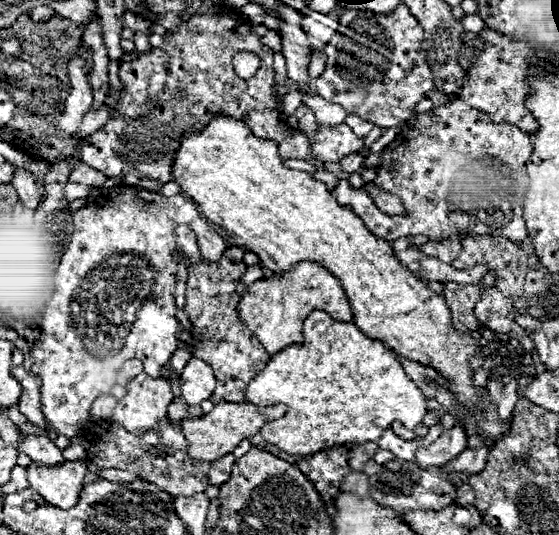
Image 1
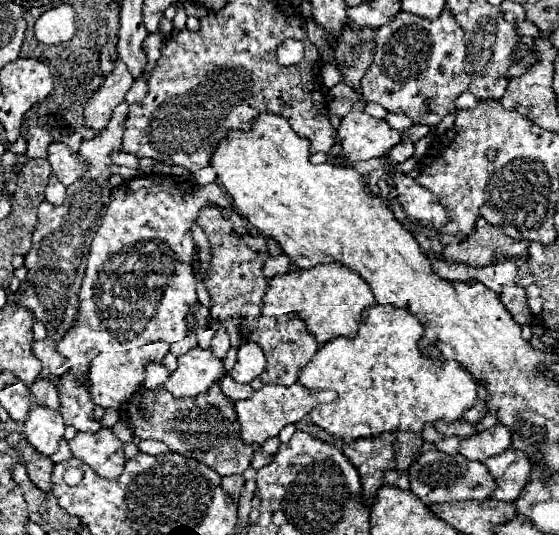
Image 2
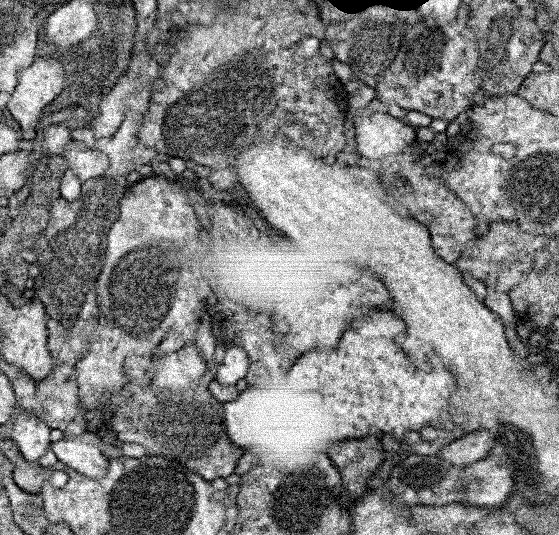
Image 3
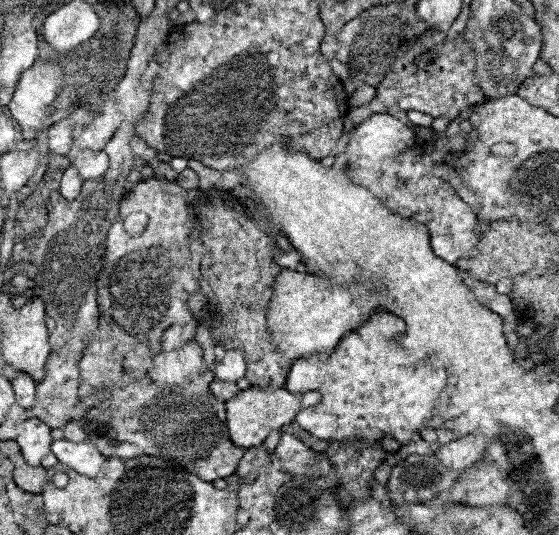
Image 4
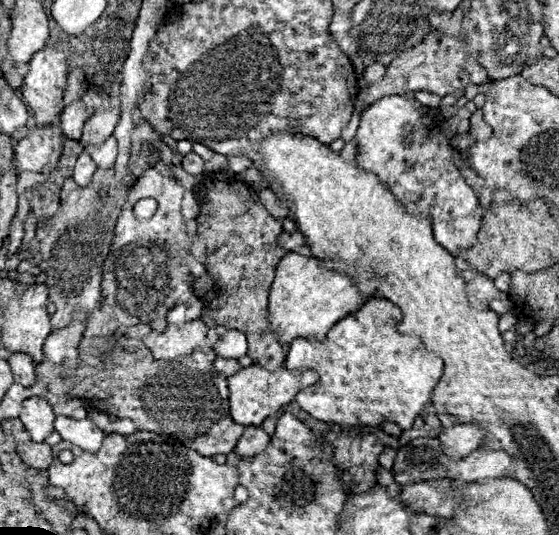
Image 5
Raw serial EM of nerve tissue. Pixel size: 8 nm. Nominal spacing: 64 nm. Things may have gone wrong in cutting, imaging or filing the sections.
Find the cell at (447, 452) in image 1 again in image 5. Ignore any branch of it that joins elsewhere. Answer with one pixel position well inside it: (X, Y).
(460, 441)

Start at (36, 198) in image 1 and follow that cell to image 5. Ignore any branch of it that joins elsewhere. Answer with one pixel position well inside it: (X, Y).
(105, 156)

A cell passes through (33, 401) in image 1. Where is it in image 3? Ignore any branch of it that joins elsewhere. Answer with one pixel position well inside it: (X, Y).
(72, 252)

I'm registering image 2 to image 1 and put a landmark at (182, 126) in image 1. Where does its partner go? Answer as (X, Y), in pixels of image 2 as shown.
(219, 112)

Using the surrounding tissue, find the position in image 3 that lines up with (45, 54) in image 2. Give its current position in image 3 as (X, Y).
(60, 51)

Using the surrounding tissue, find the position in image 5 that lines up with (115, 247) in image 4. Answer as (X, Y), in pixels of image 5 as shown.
(124, 233)

